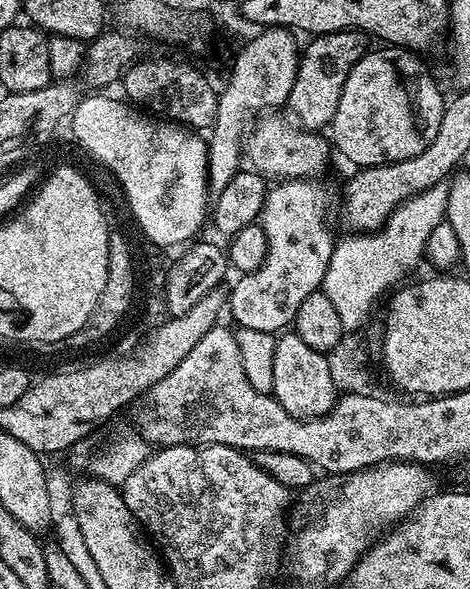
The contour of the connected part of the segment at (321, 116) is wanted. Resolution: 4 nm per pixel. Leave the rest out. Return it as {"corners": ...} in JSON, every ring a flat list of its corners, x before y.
{"corners":[[345,30,309,39,309,44,303,45,298,74,294,78,294,90,290,90,286,105,287,111,300,127,324,130,331,125,338,110,338,98,342,98,342,86,353,64,357,64,364,57,366,51,364,40,366,40,365,33]]}

